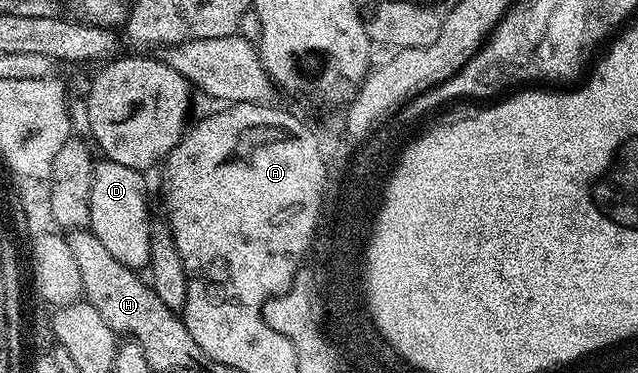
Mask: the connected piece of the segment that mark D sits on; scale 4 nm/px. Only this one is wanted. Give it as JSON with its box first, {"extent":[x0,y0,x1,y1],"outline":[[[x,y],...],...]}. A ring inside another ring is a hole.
{"extent":[89,161,153,272],"outline":[[[96,161],[93,172],[93,188],[91,189],[91,221],[89,229],[91,233],[105,244],[105,249],[113,255],[113,260],[125,264],[133,271],[139,272],[150,263],[151,260],[151,224],[153,215],[147,211],[147,198],[143,195],[144,175],[133,168],[125,168],[125,164]]]}

